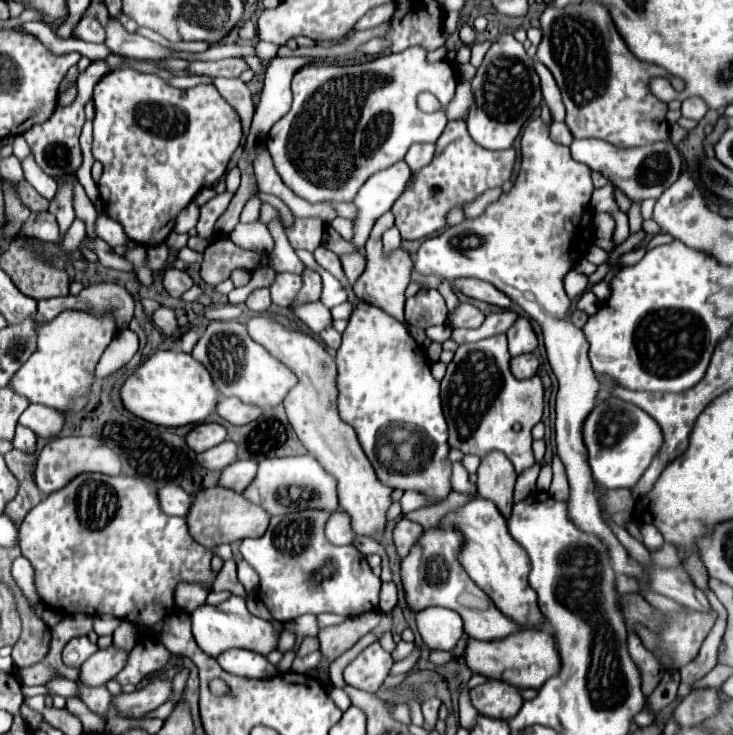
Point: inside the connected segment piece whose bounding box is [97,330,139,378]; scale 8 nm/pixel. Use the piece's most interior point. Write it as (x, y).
(120, 351)

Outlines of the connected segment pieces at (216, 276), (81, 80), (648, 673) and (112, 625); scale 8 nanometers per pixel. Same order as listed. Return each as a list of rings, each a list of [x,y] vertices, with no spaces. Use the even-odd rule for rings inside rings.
[[[215,240],[207,246],[203,252],[203,264],[201,264],[201,278],[217,286],[219,282],[227,280],[231,274],[231,268],[257,268],[265,266],[267,256],[251,250],[243,250],[231,240]]]
[[[105,60],[91,62],[91,66],[83,74],[79,74],[79,78],[77,78],[79,92],[77,92],[77,98],[73,100],[73,104],[57,108],[47,122],[37,124],[37,126],[33,126],[31,130],[25,132],[25,140],[35,154],[35,162],[43,168],[45,174],[49,174],[49,176],[55,176],[55,174],[61,174],[61,172],[63,174],[75,174],[79,170],[79,166],[83,162],[83,152],[81,152],[81,146],[79,146],[79,134],[81,134],[81,126],[83,126],[83,120],[85,120],[85,104],[91,100],[93,86],[107,72],[109,72],[109,66],[105,64]]]
[[[629,634],[627,636],[627,650],[631,654],[631,660],[637,664],[639,672],[641,672],[641,682],[643,682],[643,692],[649,696],[655,686],[649,686],[649,682],[659,682],[659,674],[661,674],[661,664],[653,658],[653,654],[641,644],[641,640],[637,638],[637,634]]]
[[[97,616],[97,634],[113,634],[113,630],[121,624],[121,620],[117,620],[115,616]]]

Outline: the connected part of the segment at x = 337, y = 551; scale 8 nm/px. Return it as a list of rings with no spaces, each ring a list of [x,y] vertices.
[[[303,510],[287,516],[273,516],[267,532],[261,538],[246,538],[239,546],[243,560],[259,574],[258,598],[267,606],[271,616],[279,622],[291,622],[303,614],[331,612],[339,616],[361,616],[379,608],[379,578],[373,576],[365,556],[353,546],[333,546],[325,540],[323,524],[329,514],[319,510]]]

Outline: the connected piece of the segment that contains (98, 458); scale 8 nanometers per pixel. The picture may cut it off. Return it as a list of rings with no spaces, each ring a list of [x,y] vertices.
[[[65,436],[65,438],[55,438],[37,456],[37,464],[35,464],[35,484],[41,490],[41,494],[47,496],[47,494],[63,488],[73,476],[77,476],[81,472],[101,472],[101,474],[117,476],[117,474],[121,474],[121,460],[99,438],[91,438],[91,436]]]

